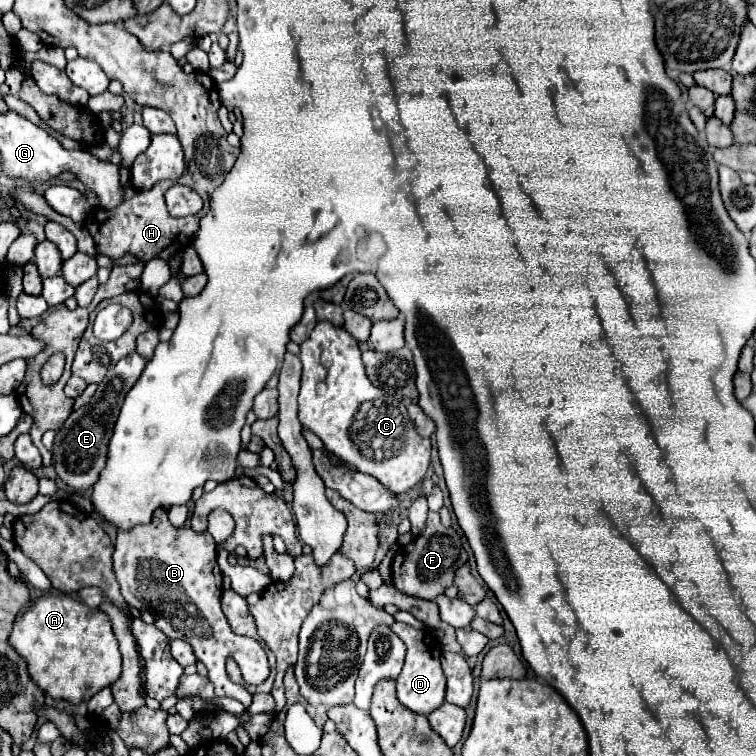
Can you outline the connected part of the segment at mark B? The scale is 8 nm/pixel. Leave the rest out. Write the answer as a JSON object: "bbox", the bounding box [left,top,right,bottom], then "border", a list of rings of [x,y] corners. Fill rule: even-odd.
{"bbox":[113,508,269,706],"border":[[[159,508],[153,512],[151,524],[117,532],[113,570],[117,582],[121,584],[121,594],[129,606],[151,612],[155,620],[163,618],[163,626],[157,628],[169,636],[169,640],[183,638],[193,646],[197,660],[207,666],[209,680],[215,684],[215,694],[219,698],[229,696],[241,700],[245,706],[251,704],[251,694],[243,686],[229,680],[225,660],[235,658],[243,672],[243,680],[255,684],[261,684],[269,676],[269,662],[257,640],[233,634],[227,624],[219,602],[223,592],[223,576],[217,564],[217,544],[209,532],[197,534],[187,526],[175,528],[167,518],[167,510]]]}

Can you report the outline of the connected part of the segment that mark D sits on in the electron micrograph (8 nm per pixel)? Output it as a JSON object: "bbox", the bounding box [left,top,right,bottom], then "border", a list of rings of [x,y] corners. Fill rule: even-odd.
{"bbox":[391,622,445,714],"border":[[[395,622],[391,626],[391,630],[405,642],[407,646],[407,656],[405,656],[405,664],[403,670],[397,678],[397,698],[401,704],[405,704],[405,708],[409,708],[415,714],[431,714],[433,710],[437,710],[443,702],[445,702],[445,674],[441,670],[441,644],[435,636],[431,636],[425,630],[417,630],[409,624],[401,624]]]}

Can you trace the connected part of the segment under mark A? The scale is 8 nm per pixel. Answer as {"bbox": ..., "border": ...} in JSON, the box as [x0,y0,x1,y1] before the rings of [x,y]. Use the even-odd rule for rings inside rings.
{"bbox":[9,594,121,702],"border":[[[47,594],[39,598],[17,618],[9,644],[27,662],[31,680],[55,700],[89,702],[99,690],[119,680],[121,674],[121,652],[109,616],[69,596]]]}

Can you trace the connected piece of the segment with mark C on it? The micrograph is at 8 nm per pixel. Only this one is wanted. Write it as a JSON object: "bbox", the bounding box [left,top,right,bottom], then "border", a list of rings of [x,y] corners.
{"bbox":[299,322,431,494],"border":[[[319,322],[301,344],[299,358],[303,362],[299,394],[301,424],[315,432],[341,462],[375,476],[391,492],[403,494],[419,484],[431,462],[431,440],[423,440],[415,432],[401,400],[387,396],[369,382],[357,340],[345,328]]]}

